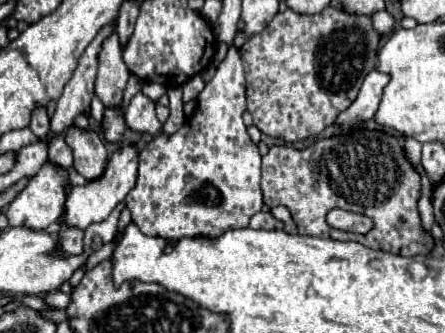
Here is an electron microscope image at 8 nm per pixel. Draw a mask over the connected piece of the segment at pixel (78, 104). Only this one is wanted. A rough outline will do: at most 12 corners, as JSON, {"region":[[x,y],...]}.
{"region":[[103,27],[81,55],[57,99],[49,137],[61,135],[89,107]]}

